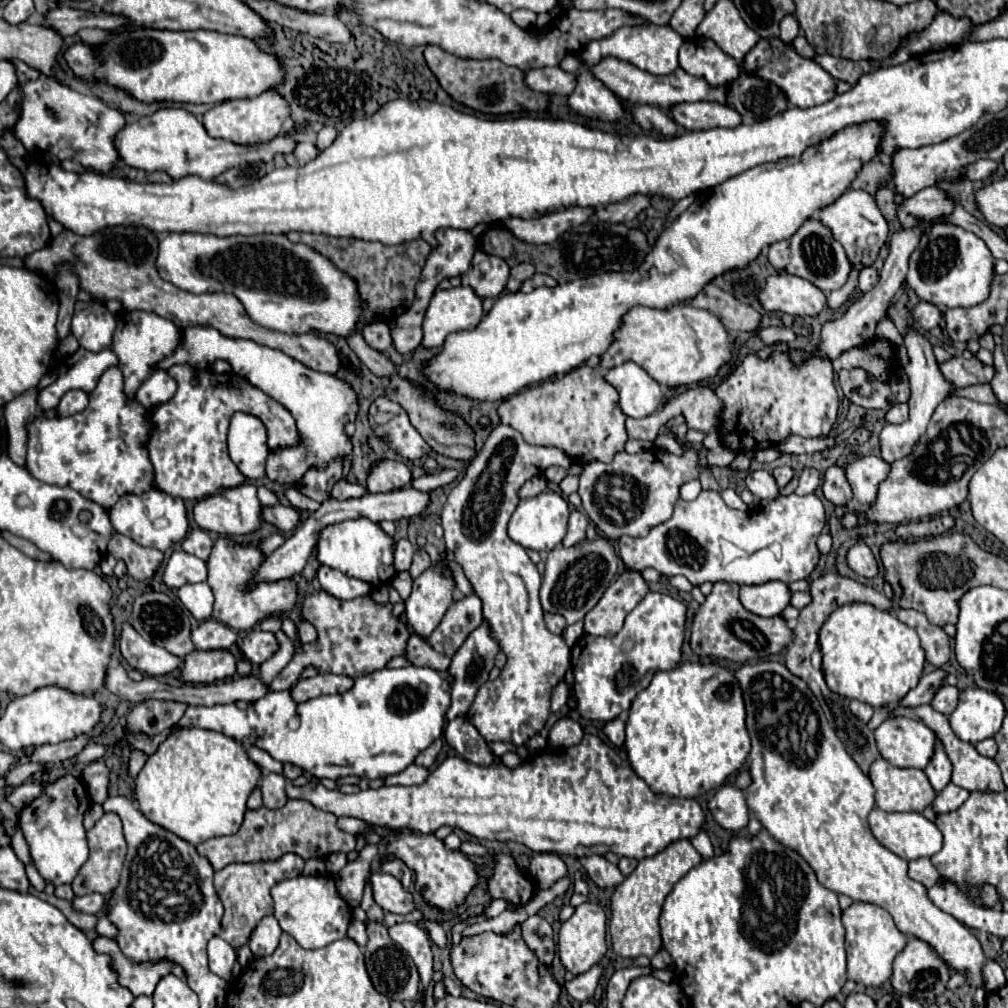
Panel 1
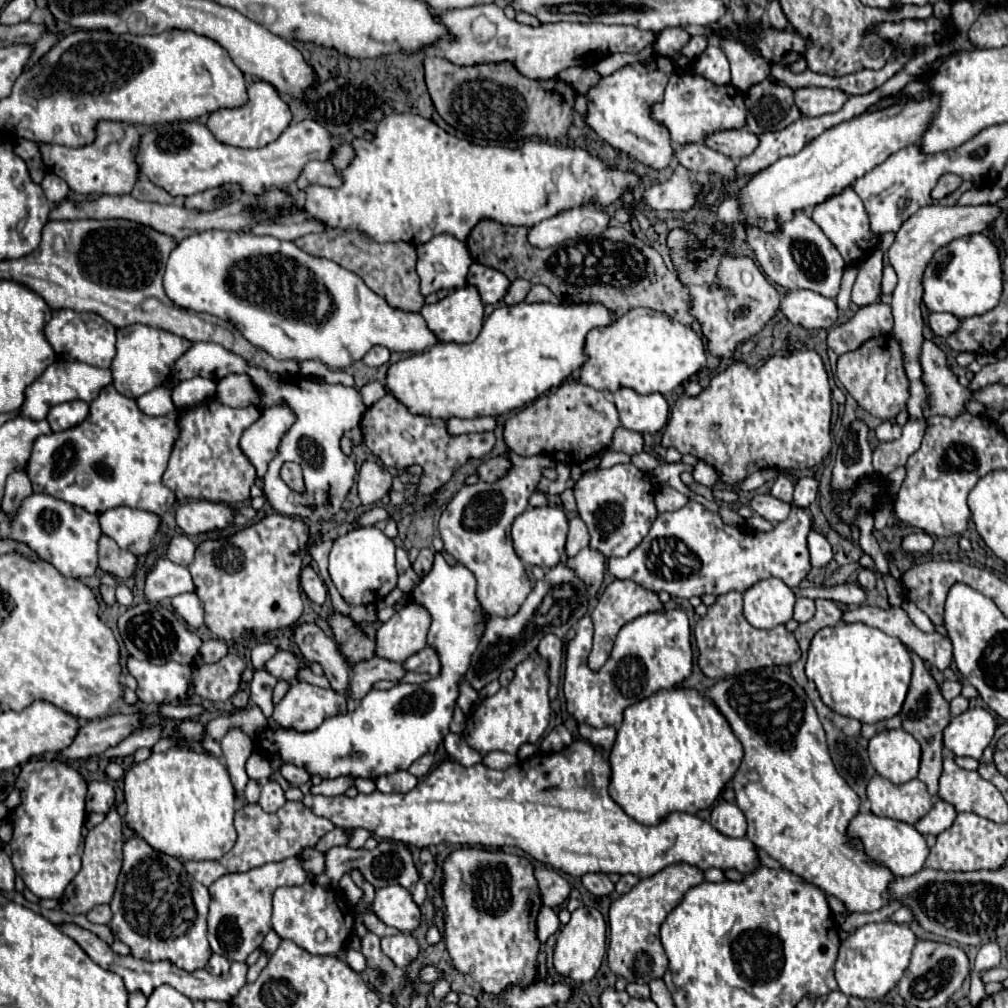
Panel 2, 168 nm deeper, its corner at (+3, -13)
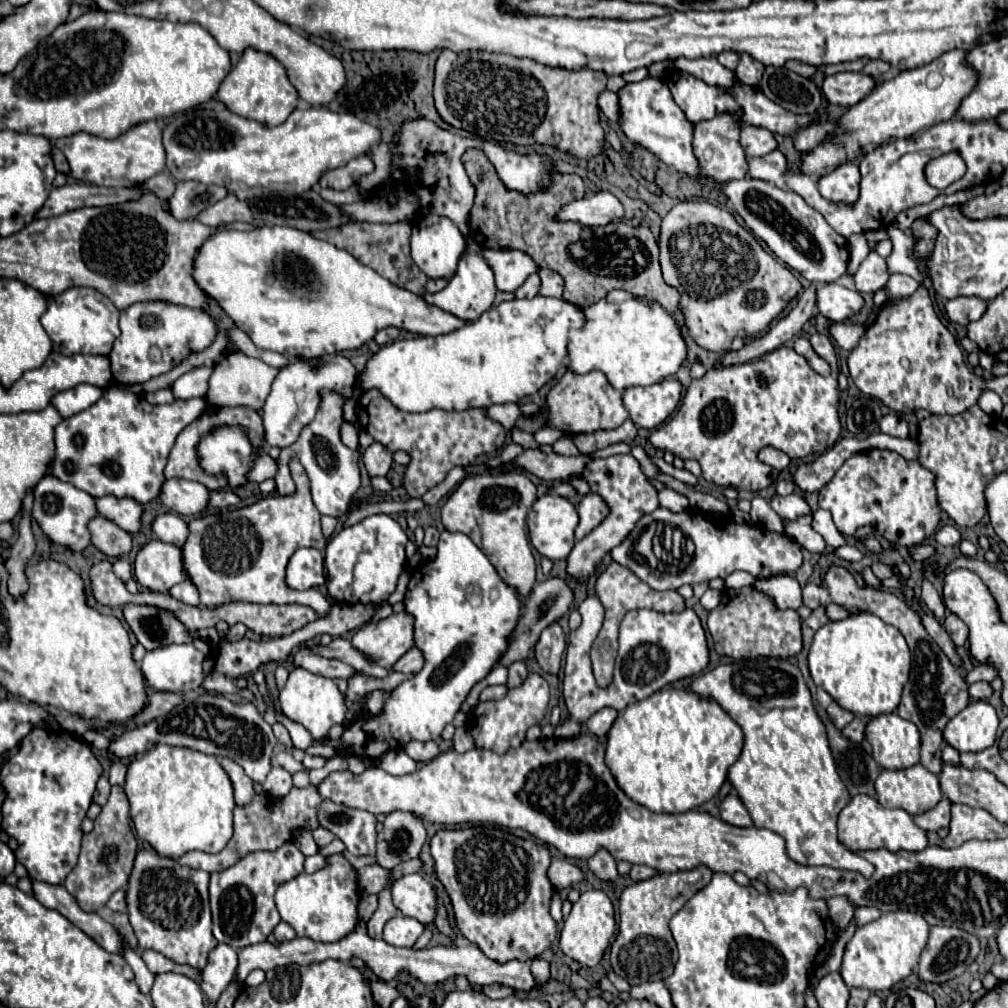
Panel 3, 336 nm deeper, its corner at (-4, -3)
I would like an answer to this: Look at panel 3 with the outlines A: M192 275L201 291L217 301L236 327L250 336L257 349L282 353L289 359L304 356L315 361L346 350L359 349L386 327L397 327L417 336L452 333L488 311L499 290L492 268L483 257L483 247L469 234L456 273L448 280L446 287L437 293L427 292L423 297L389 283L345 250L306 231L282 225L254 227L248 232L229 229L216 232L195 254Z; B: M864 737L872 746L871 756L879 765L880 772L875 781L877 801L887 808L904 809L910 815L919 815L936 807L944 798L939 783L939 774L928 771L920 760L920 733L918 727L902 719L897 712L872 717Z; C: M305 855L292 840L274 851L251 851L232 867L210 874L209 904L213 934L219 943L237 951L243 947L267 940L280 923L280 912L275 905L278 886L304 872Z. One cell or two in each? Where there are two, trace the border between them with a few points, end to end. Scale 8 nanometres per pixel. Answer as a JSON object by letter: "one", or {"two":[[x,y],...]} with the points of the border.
{"A":{"two":[[422,298],[445,310],[467,321]]},"B":{"two":[[918,762],[904,768],[880,769]]},"C":"one"}

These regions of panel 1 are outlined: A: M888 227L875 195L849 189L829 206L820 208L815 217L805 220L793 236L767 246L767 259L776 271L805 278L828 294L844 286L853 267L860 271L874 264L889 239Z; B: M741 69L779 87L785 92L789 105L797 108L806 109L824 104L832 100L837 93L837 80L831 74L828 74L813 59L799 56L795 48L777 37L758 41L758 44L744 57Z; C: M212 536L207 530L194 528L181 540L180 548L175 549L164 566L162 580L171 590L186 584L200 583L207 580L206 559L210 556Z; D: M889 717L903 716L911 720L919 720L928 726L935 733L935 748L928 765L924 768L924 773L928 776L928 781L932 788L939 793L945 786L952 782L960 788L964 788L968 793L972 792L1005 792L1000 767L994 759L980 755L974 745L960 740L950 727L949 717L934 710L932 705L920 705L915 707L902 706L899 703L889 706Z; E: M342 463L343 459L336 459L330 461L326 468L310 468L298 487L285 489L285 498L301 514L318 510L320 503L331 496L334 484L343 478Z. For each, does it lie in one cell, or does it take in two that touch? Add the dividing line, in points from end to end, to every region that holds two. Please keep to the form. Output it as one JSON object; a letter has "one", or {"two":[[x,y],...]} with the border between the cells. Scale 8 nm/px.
{"A":{"two":[[815,216],[829,229],[845,251],[847,260],[853,266]]},"B":"one","C":{"two":[[180,549],[192,554],[204,560]]},"D":{"two":[[935,737],[942,744],[952,766],[951,781]]},"E":{"two":[[298,487],[302,493],[319,503]]}}

